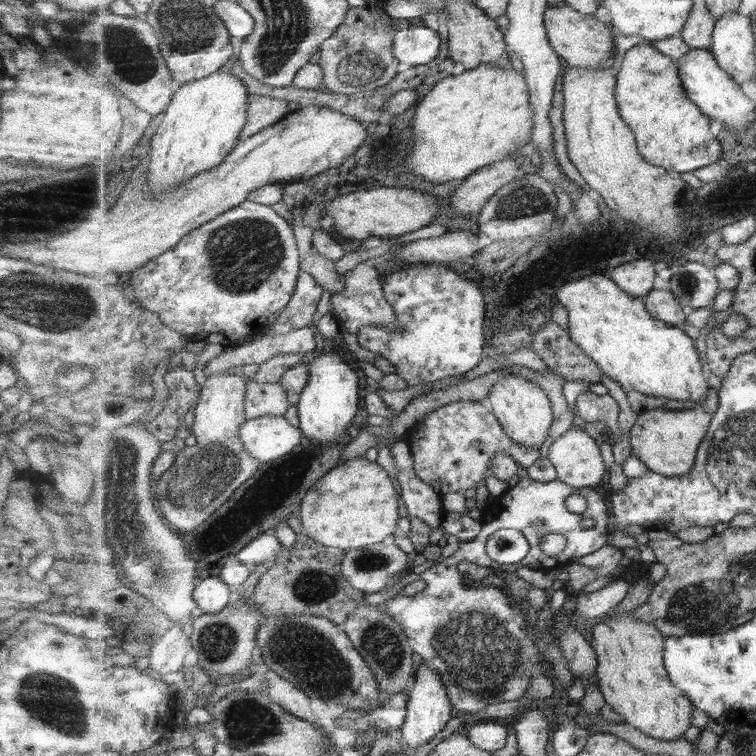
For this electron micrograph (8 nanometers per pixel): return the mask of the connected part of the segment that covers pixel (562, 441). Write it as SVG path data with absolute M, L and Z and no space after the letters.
M572 428L558 438L549 448L547 457L555 465L558 479L573 488L599 488L603 478L607 476L607 464L601 456L597 440L583 429Z

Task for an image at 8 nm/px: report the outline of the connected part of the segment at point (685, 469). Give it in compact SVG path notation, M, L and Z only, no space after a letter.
M703 406L692 409L673 410L663 407L639 413L635 426L631 428L631 451L653 471L664 476L685 476L695 468L697 452L709 434L712 417Z

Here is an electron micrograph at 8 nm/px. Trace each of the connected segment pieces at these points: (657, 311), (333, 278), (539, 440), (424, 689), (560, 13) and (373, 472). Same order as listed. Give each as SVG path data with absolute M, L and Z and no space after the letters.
M654 289L648 296L642 298L644 304L657 320L663 320L667 324L677 328L683 328L687 321L686 310L670 291Z
M313 244L309 250L310 253L301 264L302 270L311 274L315 281L330 294L343 293L346 288L346 276L335 270L334 260L319 254Z
M505 375L499 383L495 383L486 403L497 416L507 435L513 437L513 441L525 447L541 448L549 438L549 431L554 423L553 407L545 389L535 381L529 381L524 376Z
M425 662L419 665L415 672L415 682L413 689L406 693L408 696L406 704L406 721L401 726L400 737L402 741L411 748L421 748L425 744L429 744L451 718L455 717L455 710L450 702L445 684L441 680L441 676L437 674L437 670L433 670L431 666L427 666Z
M566 1L549 6L545 14L547 38L555 52L565 60L566 66L605 70L613 66L615 58L615 35L617 30L605 22L599 22L593 15L581 15L579 10L569 6Z
M355 457L331 468L317 486L306 492L301 501L298 513L302 524L301 530L309 538L321 542L323 546L331 546L347 551L351 548L363 548L369 544L390 541L397 530L399 522L399 494L395 484L391 483L389 474L377 462L369 458Z

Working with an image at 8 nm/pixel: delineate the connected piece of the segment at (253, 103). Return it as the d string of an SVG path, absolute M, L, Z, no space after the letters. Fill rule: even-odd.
M254 90L249 94L248 122L240 138L255 136L291 114L287 100L261 96Z

